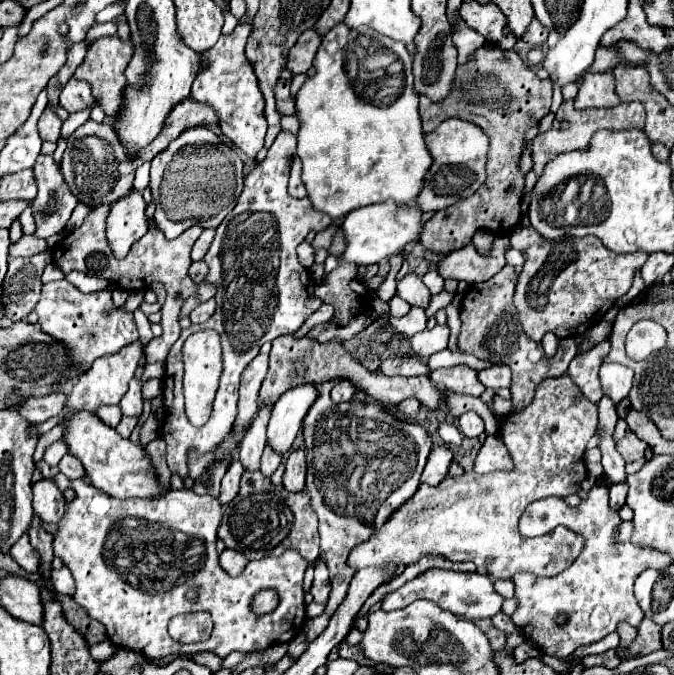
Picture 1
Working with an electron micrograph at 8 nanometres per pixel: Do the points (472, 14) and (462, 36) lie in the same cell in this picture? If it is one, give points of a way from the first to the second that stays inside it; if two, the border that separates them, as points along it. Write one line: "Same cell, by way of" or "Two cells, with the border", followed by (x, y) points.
Two cells, with the border (459, 10), (463, 21), (471, 29), (480, 33), (487, 40), (487, 43)

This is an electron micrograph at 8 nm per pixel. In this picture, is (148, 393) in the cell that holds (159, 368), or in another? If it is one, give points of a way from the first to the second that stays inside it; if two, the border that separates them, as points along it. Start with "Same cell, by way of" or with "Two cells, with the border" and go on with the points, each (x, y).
Two cells, with the border (142, 385), (145, 385), (145, 383), (147, 383), (149, 379), (163, 378)

